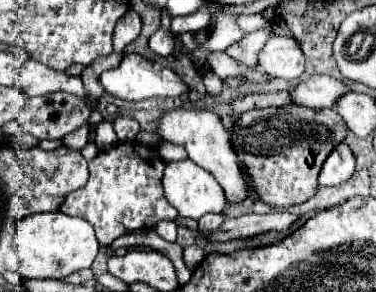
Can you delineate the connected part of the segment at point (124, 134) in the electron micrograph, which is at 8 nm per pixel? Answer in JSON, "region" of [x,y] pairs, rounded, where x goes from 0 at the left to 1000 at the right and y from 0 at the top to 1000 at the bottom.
{"region":[[[311,397],[301,411],[301,438],[306,438],[316,486],[354,486],[364,473],[364,452],[370,452],[370,418],[354,411],[354,404]]]}

